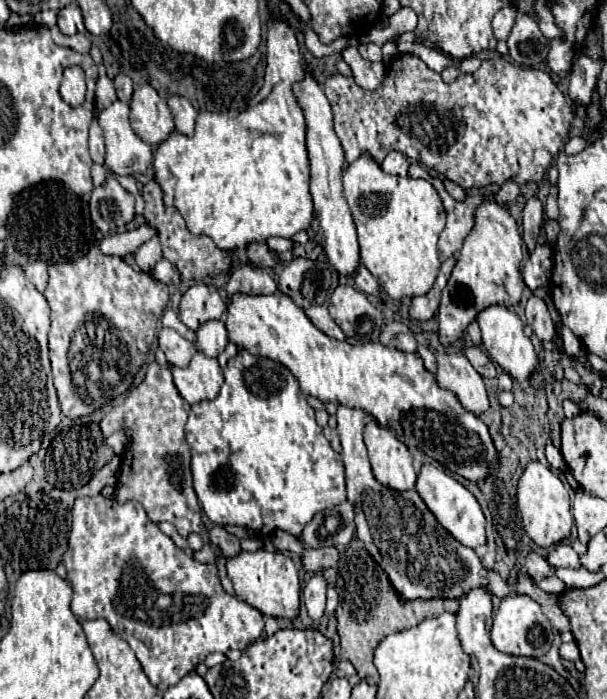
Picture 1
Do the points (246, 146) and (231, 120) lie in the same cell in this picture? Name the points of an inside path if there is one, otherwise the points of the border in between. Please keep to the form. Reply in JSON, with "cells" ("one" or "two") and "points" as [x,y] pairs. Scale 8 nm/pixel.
{"cells":"one","points":[[239,133]]}

